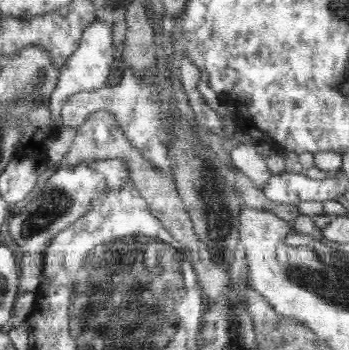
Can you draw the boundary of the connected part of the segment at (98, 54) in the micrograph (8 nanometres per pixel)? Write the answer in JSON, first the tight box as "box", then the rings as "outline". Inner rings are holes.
{"box":[49,20,114,129],"outline":[[[96,20],[83,31],[80,38],[78,49],[68,58],[65,67],[61,68],[60,78],[55,91],[49,99],[50,118],[57,129],[62,129],[62,107],[68,99],[76,93],[82,91],[95,91],[101,89],[111,76],[112,64],[114,61],[114,40],[112,40],[112,28],[108,24]]]}

